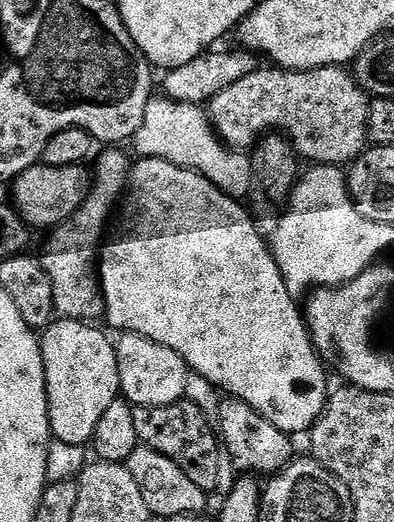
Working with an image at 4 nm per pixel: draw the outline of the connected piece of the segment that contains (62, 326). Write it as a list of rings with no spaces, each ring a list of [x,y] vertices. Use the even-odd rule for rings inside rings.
[[[56,319],[41,336],[45,384],[48,388],[49,423],[52,437],[76,446],[90,443],[100,417],[121,391],[116,347],[90,323]]]

